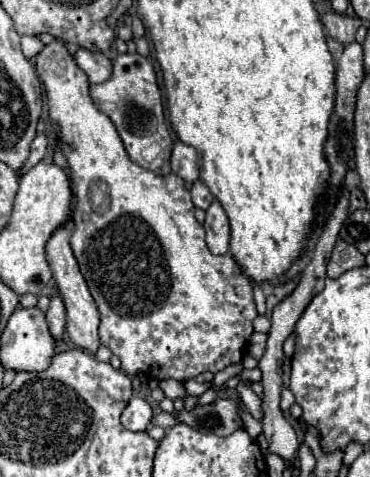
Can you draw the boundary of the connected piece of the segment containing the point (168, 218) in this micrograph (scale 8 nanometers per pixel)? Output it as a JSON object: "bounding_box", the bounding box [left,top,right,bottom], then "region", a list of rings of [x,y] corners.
{"bounding_box":[35,40,257,382],"region":[[[59,40],[49,42],[47,46],[43,46],[43,50],[37,54],[37,62],[35,62],[37,74],[45,84],[45,92],[47,92],[47,106],[49,106],[49,118],[55,122],[55,132],[61,140],[61,150],[69,162],[69,172],[71,172],[71,182],[75,188],[75,196],[77,196],[77,210],[73,216],[75,222],[75,232],[71,236],[71,248],[73,254],[77,258],[77,264],[81,268],[81,274],[87,280],[87,286],[95,298],[95,304],[101,312],[101,326],[99,326],[99,336],[101,336],[101,344],[107,346],[119,360],[121,360],[121,368],[125,370],[125,374],[135,376],[137,372],[145,372],[149,378],[157,380],[177,380],[177,382],[187,382],[193,380],[195,376],[203,374],[203,372],[219,372],[225,370],[231,364],[237,364],[243,360],[243,348],[249,342],[251,334],[253,334],[253,320],[257,318],[257,310],[255,310],[255,302],[253,302],[253,288],[249,284],[249,280],[245,276],[241,276],[239,266],[235,264],[231,254],[225,256],[213,256],[207,250],[205,244],[205,230],[203,226],[195,220],[193,216],[193,202],[189,192],[185,190],[185,182],[177,176],[177,174],[169,174],[165,176],[157,176],[151,170],[145,170],[141,166],[137,166],[135,162],[129,160],[129,154],[121,142],[121,136],[115,128],[115,124],[109,120],[109,116],[105,116],[103,112],[99,112],[93,104],[93,100],[89,100],[89,78],[85,76],[85,72],[81,72],[81,68],[77,68],[73,56],[69,54],[67,46]]]}

